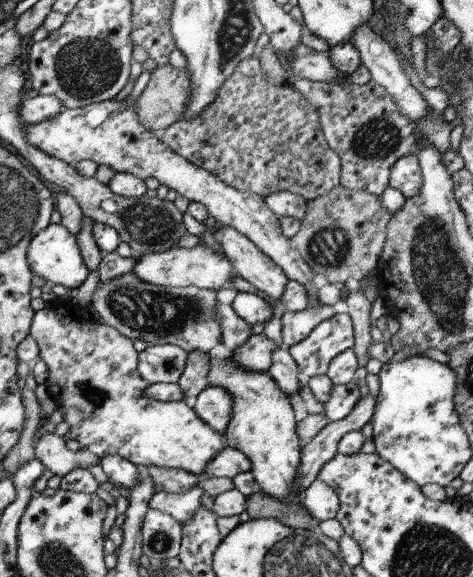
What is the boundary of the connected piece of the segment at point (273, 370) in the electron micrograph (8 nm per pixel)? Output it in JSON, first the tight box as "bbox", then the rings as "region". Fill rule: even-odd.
{"bbox":[268,347,302,399],"region":[[[280,347],[272,354],[272,365],[268,368],[269,375],[277,386],[291,399],[295,394],[300,394],[302,381],[298,364],[287,349]]]}

